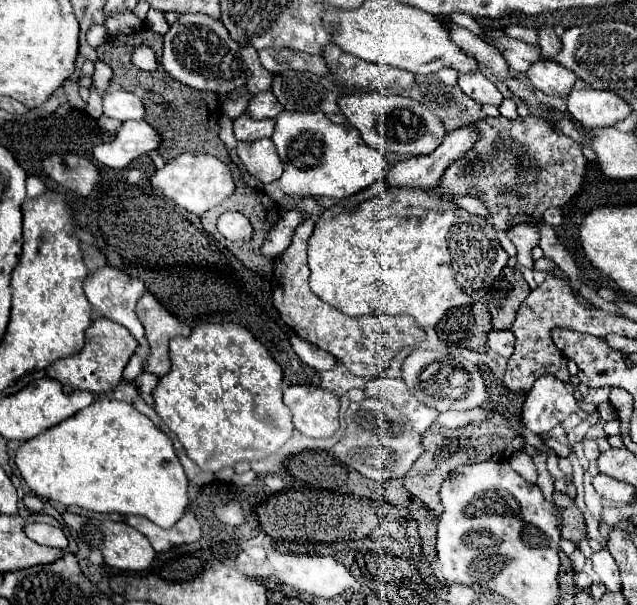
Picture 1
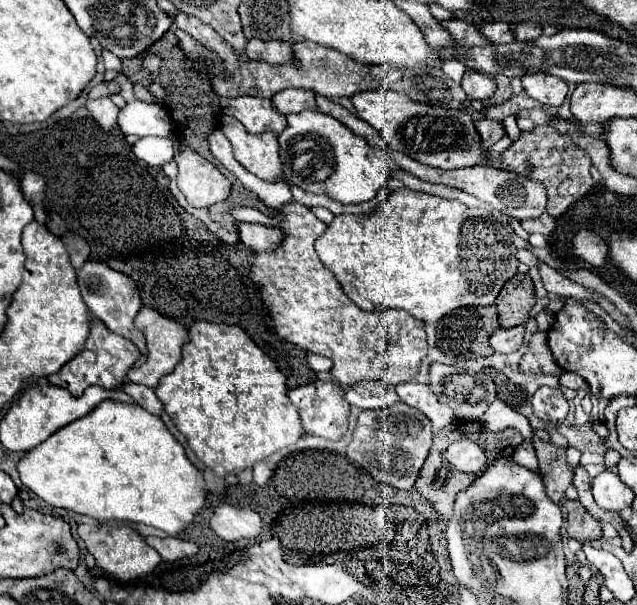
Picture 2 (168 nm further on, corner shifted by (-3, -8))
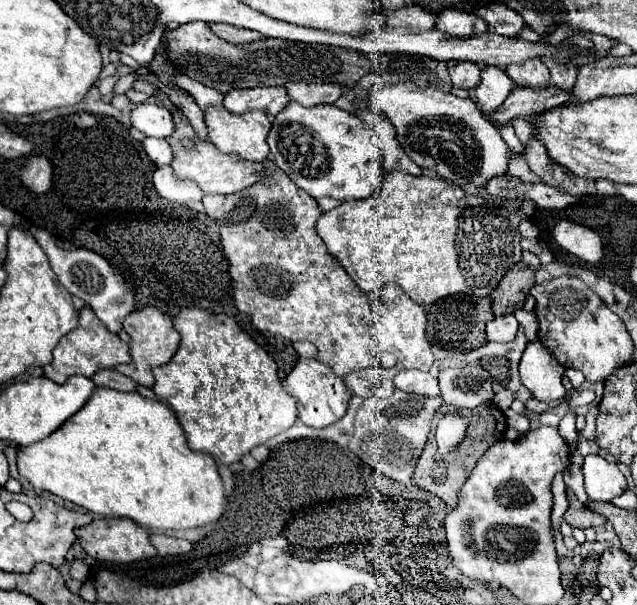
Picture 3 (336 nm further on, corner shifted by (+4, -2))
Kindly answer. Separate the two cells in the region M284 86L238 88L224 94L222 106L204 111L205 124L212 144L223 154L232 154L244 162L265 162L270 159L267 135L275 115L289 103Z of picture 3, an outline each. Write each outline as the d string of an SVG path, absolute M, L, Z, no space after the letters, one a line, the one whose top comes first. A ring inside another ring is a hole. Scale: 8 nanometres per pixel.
M284 86L238 88L224 94L222 107L233 115L244 115L249 111L263 111L268 117L275 115L289 103Z
M210 107L204 111L205 124L209 130L212 144L223 154L232 154L244 159L244 162L265 162L270 159L267 135L272 127L272 118L263 111L249 111L244 115L233 115L226 107Z

